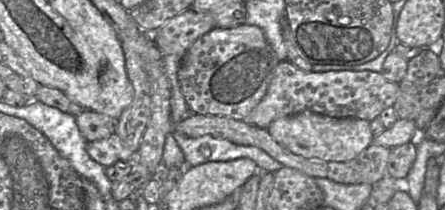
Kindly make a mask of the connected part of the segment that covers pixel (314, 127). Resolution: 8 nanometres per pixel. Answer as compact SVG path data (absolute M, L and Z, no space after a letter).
M306 110L274 120L268 133L289 152L310 160L347 162L367 149L374 139L370 121L358 118L335 118Z

